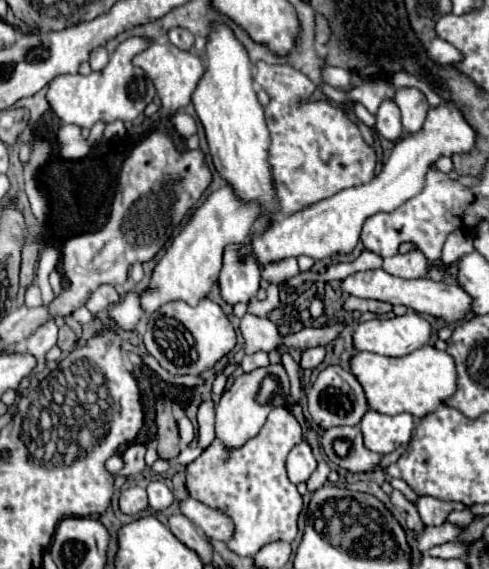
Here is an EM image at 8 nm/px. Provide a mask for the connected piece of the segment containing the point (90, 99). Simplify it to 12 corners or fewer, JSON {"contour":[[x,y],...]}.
{"contour":[[128,37],[102,71],[60,75],[48,101],[62,123],[132,123],[156,89],[132,65],[152,41]]}

